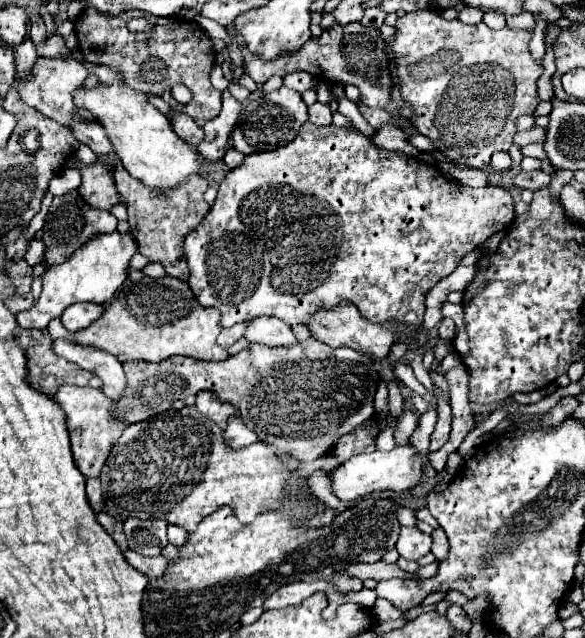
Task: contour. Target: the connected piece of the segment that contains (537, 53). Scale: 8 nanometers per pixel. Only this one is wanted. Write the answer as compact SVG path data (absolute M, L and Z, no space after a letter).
M535 16L535 22L537 22L537 26L535 26L535 30L533 30L533 38L531 38L531 42L529 42L529 50L531 50L531 54L533 54L537 60L541 60L541 58L545 56L543 36L545 36L547 22L545 22L543 18L539 18L539 16Z

